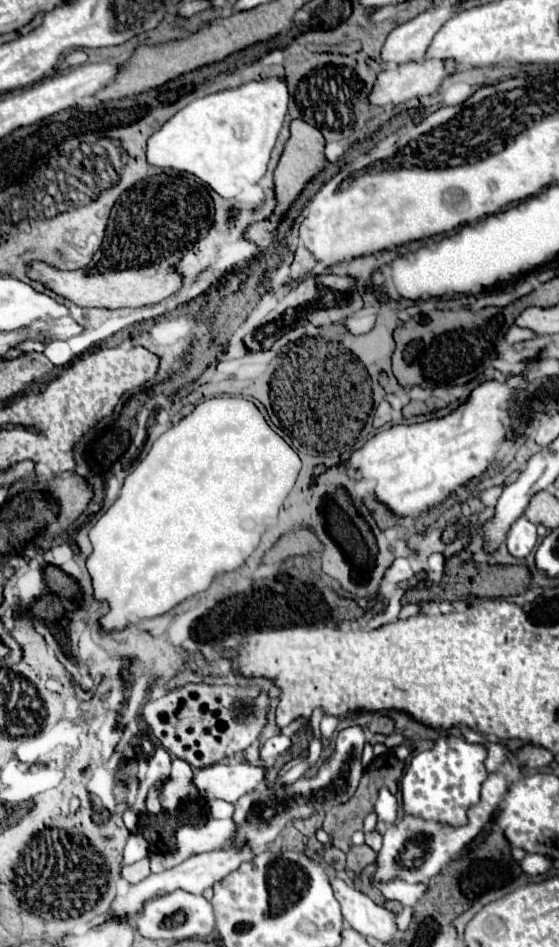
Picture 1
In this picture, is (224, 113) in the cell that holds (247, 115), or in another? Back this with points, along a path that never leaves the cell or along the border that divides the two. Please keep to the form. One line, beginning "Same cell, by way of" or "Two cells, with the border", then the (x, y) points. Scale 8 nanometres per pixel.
Same cell, by way of (235, 112)

